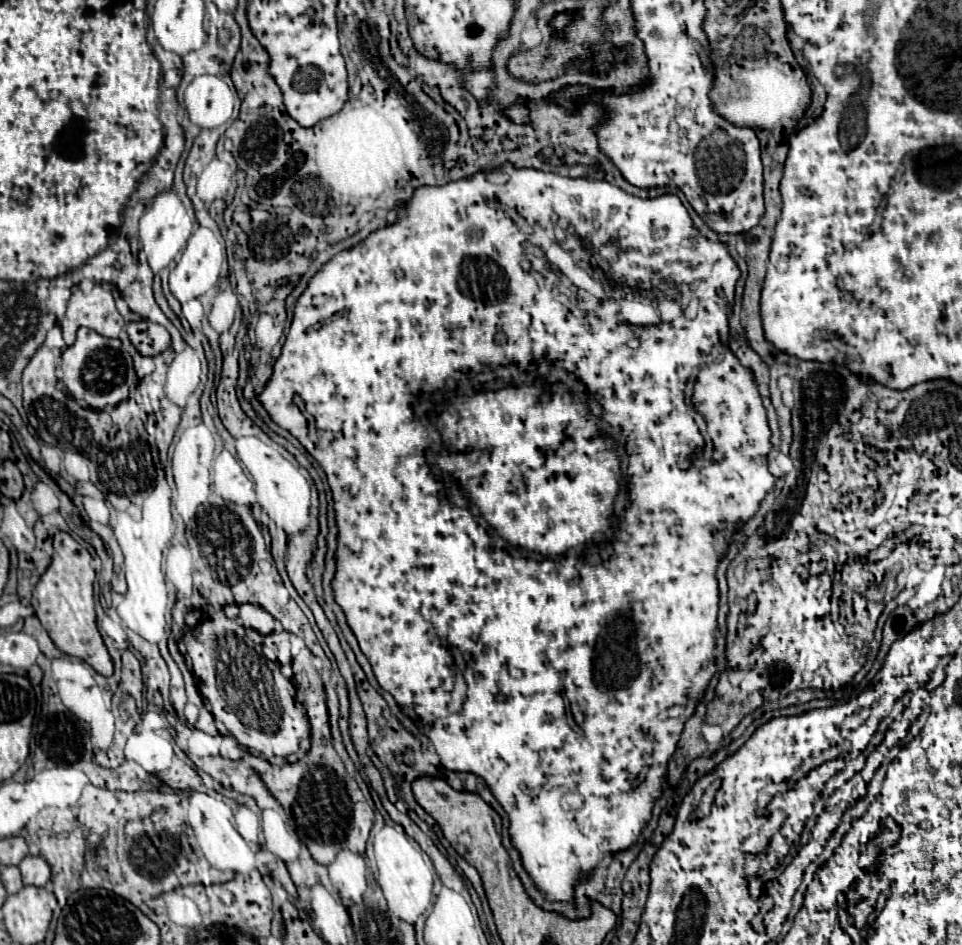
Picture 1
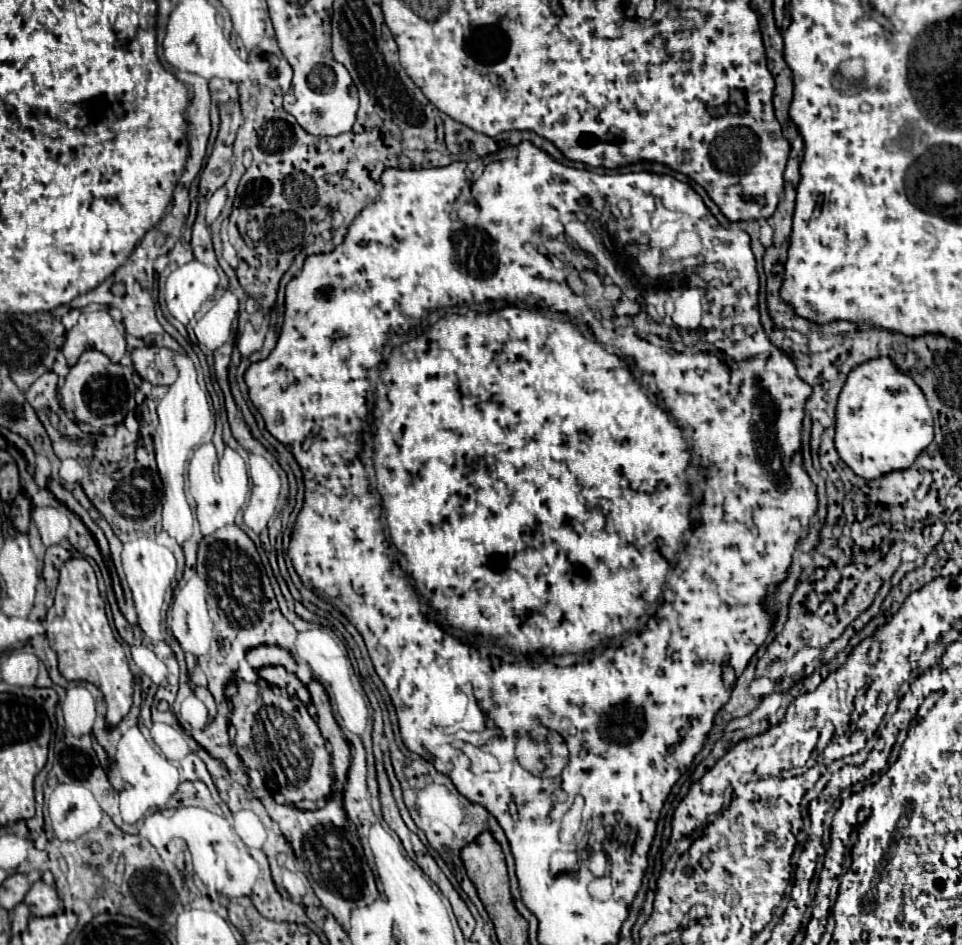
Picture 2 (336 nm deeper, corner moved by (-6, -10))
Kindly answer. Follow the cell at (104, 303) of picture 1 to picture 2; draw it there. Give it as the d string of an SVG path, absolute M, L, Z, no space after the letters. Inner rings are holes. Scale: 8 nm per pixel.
M83 311L77 325L67 333L67 341L61 351L67 365L73 367L73 363L77 363L81 353L87 349L101 351L113 363L119 363L119 359L127 353L125 335L119 331L107 311Z

